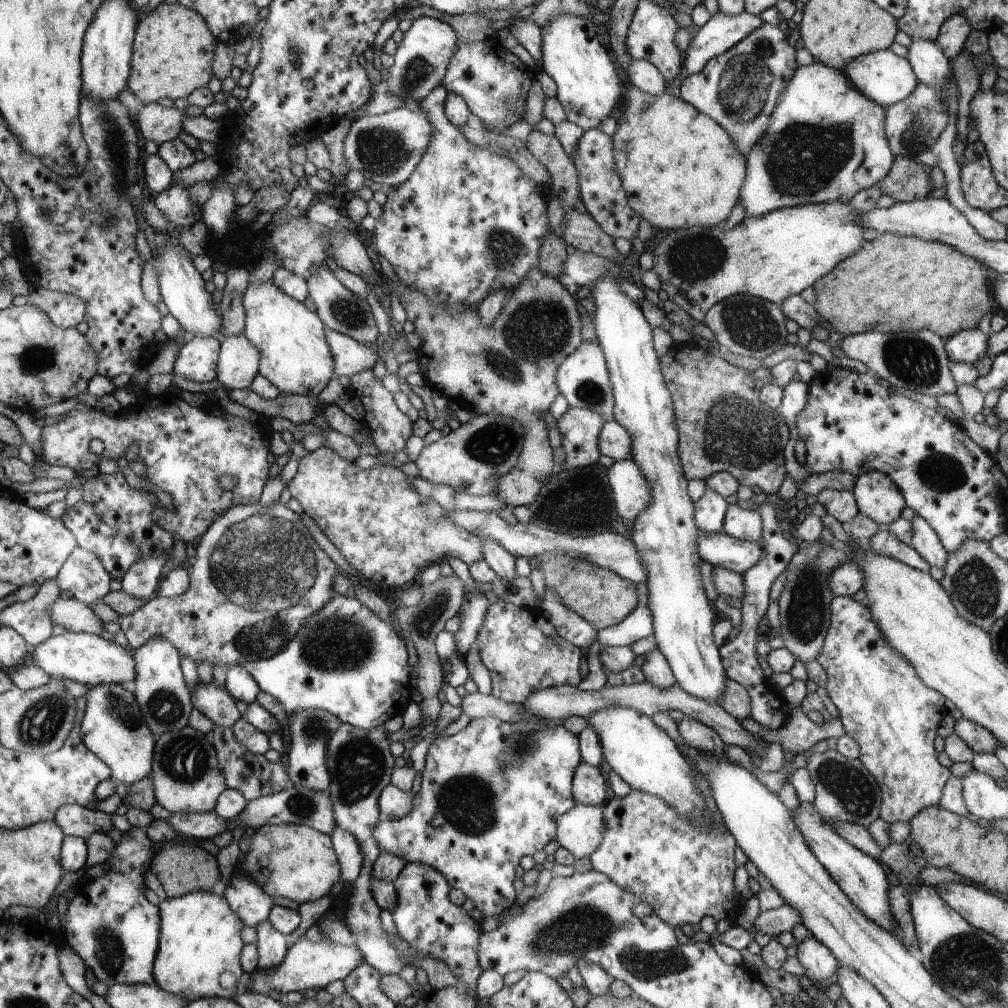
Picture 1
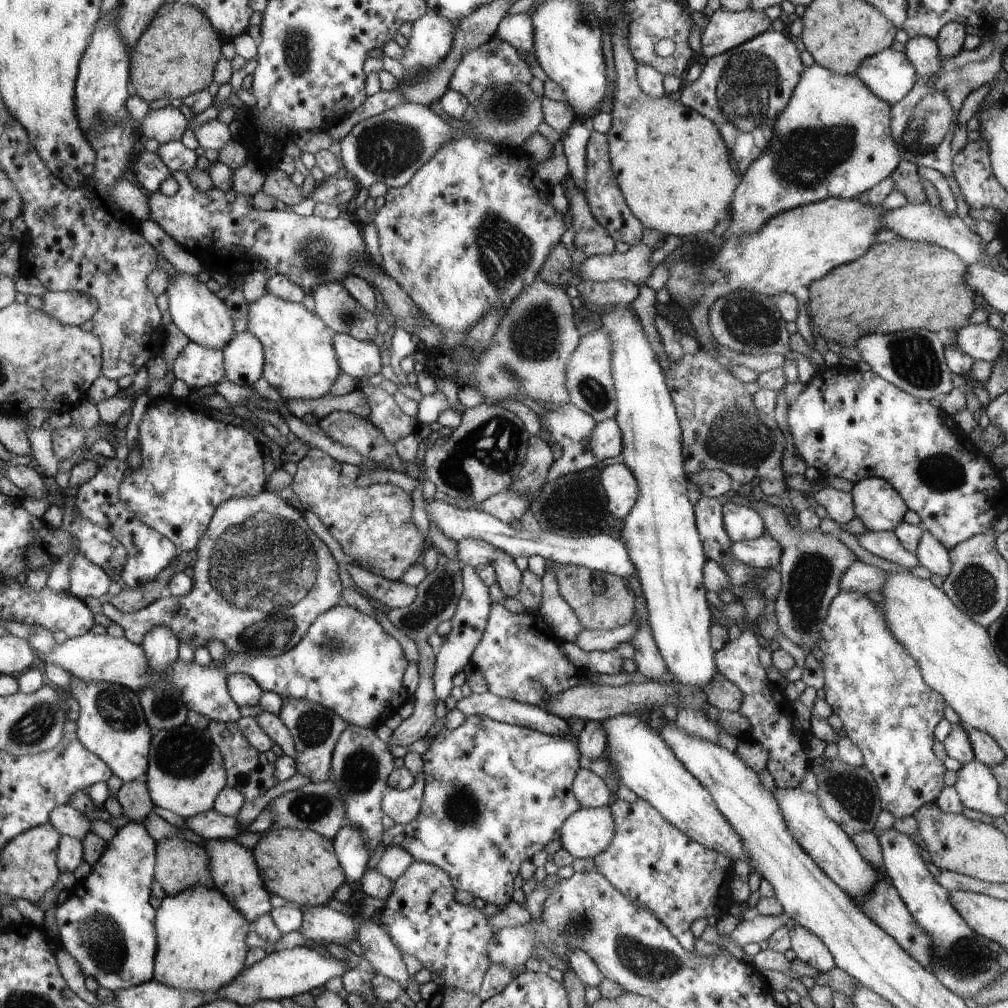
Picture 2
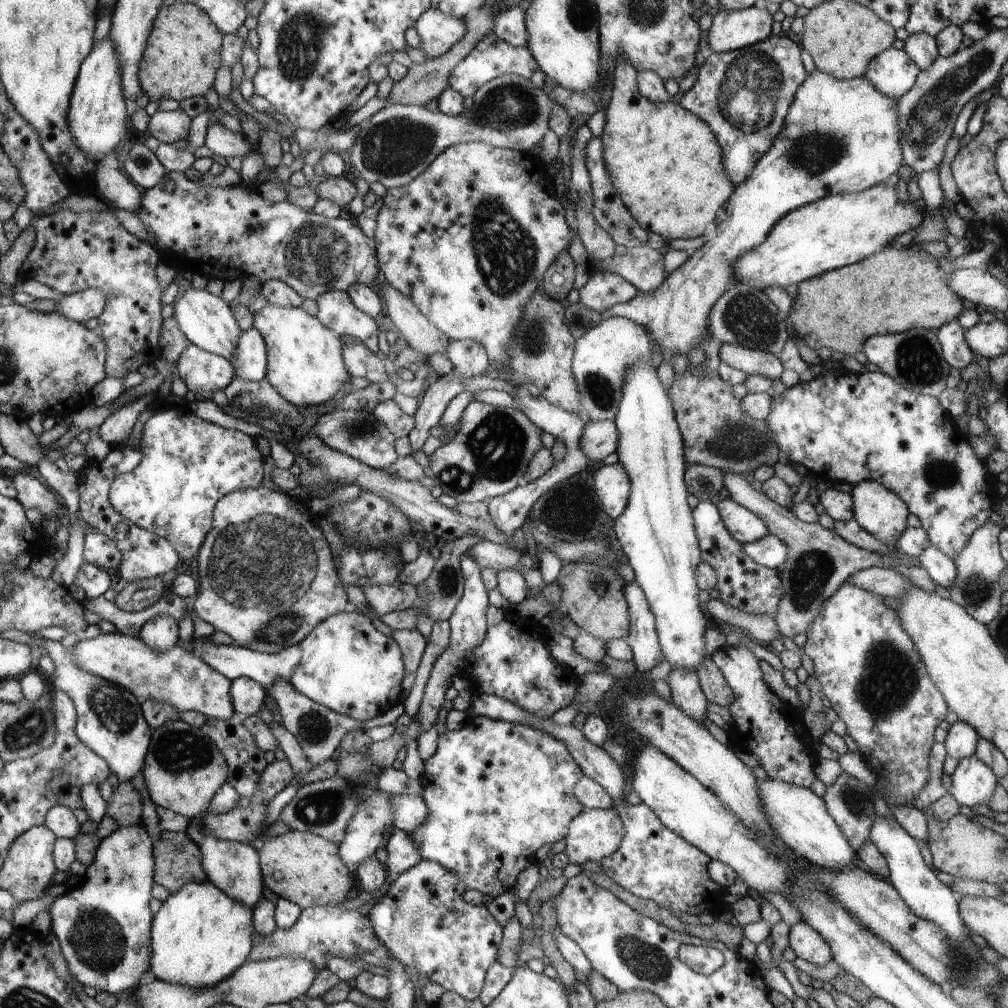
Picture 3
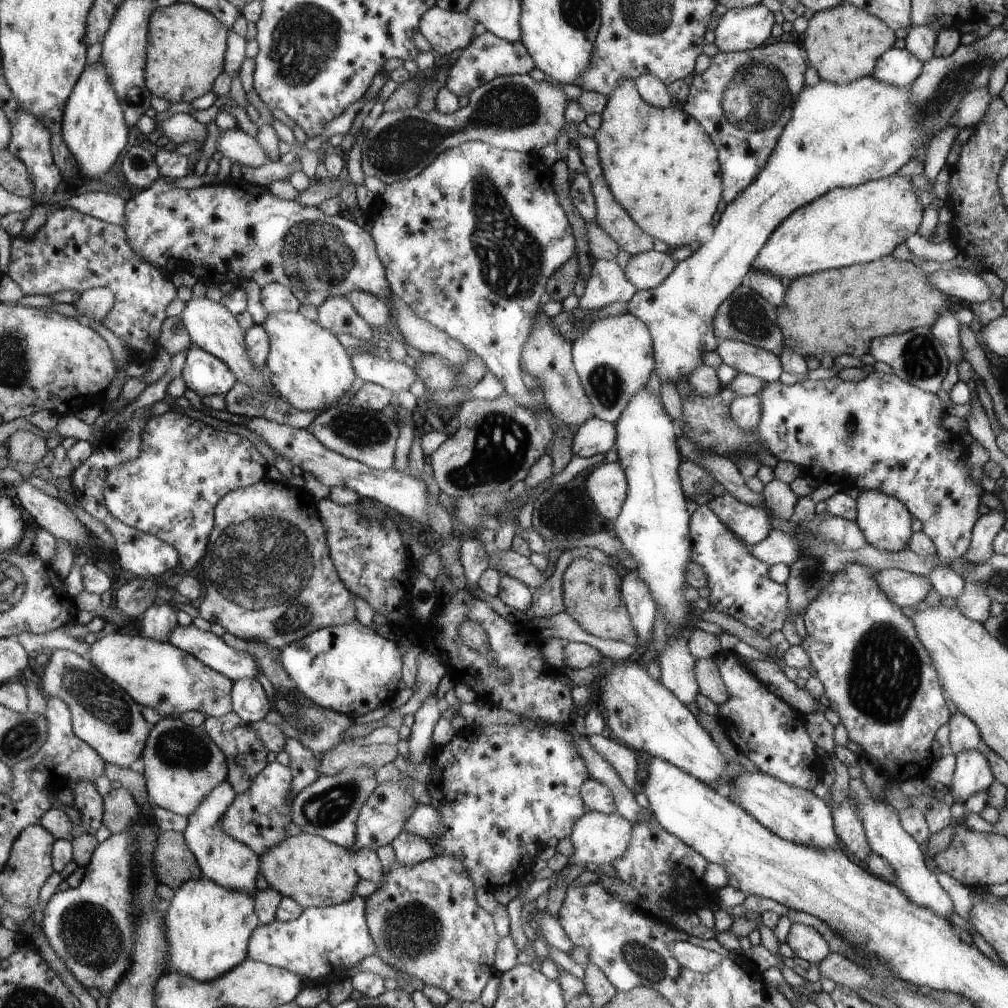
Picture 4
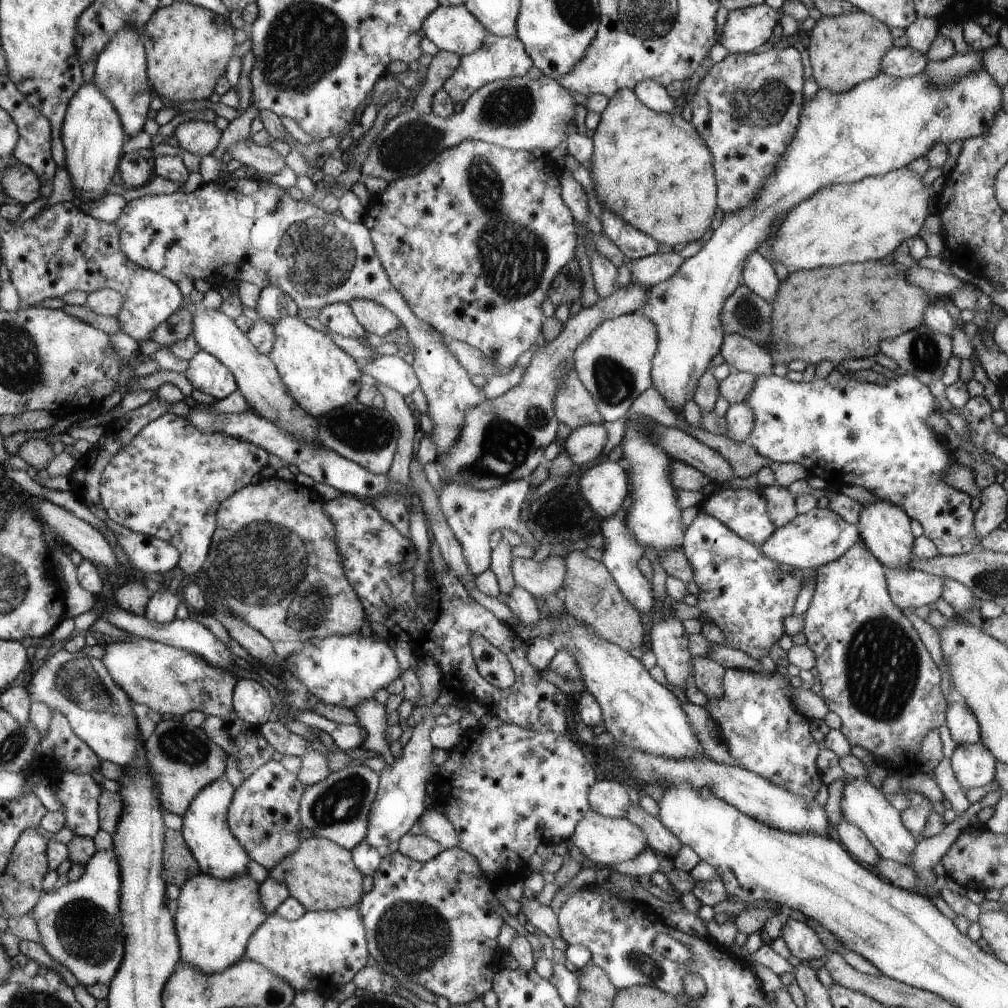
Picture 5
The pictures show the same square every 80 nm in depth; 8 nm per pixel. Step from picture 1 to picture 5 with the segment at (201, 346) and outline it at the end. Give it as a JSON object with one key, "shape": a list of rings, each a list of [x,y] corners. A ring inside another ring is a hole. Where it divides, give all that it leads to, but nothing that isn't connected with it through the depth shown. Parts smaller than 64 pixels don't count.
{"shape":[[[200,349],[189,360],[186,378],[196,388],[216,400],[225,399],[237,390],[236,377],[213,354]]]}

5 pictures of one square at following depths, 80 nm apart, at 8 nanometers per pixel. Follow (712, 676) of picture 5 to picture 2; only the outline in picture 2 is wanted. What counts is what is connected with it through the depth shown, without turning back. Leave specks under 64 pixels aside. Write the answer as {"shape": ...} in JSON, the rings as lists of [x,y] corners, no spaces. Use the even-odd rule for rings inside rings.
{"shape":[[[720,672],[714,676],[710,684],[702,688],[702,691],[710,705],[718,710],[729,710],[730,712],[739,709],[743,697],[742,691]]]}

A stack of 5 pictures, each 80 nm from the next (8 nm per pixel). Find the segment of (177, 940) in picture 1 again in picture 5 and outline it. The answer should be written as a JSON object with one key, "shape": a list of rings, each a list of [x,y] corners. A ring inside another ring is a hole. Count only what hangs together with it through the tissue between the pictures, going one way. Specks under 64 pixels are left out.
{"shape":[[[201,872],[186,880],[177,900],[175,927],[181,948],[180,963],[194,965],[205,973],[223,971],[242,960],[250,938],[269,918],[262,904],[260,885],[249,873],[221,879]]]}

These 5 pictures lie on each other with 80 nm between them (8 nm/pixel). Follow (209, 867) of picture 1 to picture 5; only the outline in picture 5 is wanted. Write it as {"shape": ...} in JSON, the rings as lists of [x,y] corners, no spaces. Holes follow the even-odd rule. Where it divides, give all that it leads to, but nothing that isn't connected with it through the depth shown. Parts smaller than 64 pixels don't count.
{"shape":[[[166,829],[164,846],[164,879],[166,884],[181,887],[186,880],[201,873],[201,867],[193,856],[181,831]]]}

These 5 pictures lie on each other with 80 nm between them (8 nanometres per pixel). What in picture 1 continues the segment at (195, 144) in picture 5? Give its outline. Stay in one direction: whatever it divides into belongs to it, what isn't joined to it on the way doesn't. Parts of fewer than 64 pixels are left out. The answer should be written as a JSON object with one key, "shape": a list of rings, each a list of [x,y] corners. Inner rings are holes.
{"shape":[[[148,103],[136,115],[136,119],[146,140],[161,145],[178,139],[178,134],[183,129],[183,114],[176,107],[168,108],[157,103]]]}

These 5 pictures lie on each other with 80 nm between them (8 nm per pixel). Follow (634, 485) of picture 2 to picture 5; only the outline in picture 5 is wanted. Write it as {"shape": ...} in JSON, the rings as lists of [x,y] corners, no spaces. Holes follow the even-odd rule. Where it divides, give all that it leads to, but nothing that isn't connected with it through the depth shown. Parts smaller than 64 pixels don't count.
{"shape":[[[609,460],[588,468],[578,486],[590,508],[601,518],[620,511],[630,496],[630,478],[621,464]]]}

